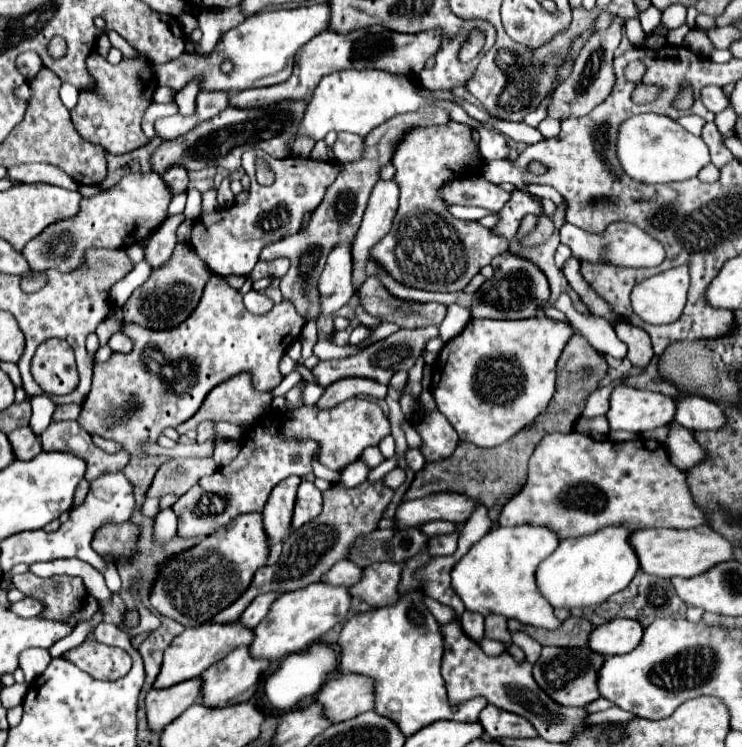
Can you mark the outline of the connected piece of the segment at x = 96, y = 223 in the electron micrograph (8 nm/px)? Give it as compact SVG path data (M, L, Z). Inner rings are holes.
M131 173L101 195L81 199L81 213L77 217L59 221L57 225L45 229L45 233L25 245L23 255L33 271L61 269L69 273L69 269L77 269L83 259L83 251L89 247L119 249L131 247L145 239L165 219L171 199L173 193L159 173Z

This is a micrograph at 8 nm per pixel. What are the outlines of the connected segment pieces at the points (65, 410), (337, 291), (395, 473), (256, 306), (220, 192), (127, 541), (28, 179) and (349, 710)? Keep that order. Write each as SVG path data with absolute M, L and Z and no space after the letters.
M59 405L57 411L55 411L55 419L73 419L73 421L77 421L79 419L79 413L81 413L81 405Z
M337 243L327 255L327 265L319 281L321 315L333 315L357 293L351 265L351 243Z
M397 467L397 469L393 469L391 473L387 473L387 475L383 477L383 481L387 483L389 488L395 490L403 485L403 481L405 481L405 471Z
M249 291L243 297L243 303L255 315L265 315L265 313L269 313L273 309L273 301L267 299L263 293L257 293L257 291Z
M225 178L217 190L217 202L223 207L230 207L234 203L235 195L230 189L230 178Z
M125 523L125 525L105 525L93 537L93 549L99 555L111 555L115 563L125 565L131 555L135 553L135 543L139 539L139 525Z
M29 163L29 165L15 165L7 169L7 175L19 183L37 183L37 181L49 181L53 185L61 185L65 189L77 191L77 183L59 167L47 165L47 163Z
M357 673L335 675L321 687L317 697L317 701L325 707L325 715L335 723L371 711L373 699L375 681L367 675Z

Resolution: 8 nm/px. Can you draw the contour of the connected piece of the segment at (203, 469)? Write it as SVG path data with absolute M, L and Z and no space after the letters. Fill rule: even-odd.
M211 457L197 459L171 459L157 471L147 497L163 497L167 493L183 495L189 487L197 483L197 479L211 475L217 471L217 463Z

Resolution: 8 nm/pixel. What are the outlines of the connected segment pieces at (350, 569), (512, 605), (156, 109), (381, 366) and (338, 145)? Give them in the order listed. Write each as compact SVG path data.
M339 561L337 565L333 565L333 569L329 569L329 573L325 575L325 581L329 581L331 585L355 585L361 581L361 567L357 567L353 561Z
M527 523L515 527L495 527L453 567L451 585L469 611L483 615L499 613L505 617L515 617L525 625L557 629L561 621L555 617L551 603L541 595L535 583L537 565L551 555L557 545L559 537L551 527Z
M151 103L145 117L143 117L143 133L149 137L149 139L155 139L157 137L157 131L153 127L153 123L159 119L159 117L169 117L169 115L177 115L177 103L167 103L167 105L159 105L159 103Z
M429 325L429 327L423 327L423 329L413 329L413 331L407 331L407 329L401 329L397 331L395 335L387 337L387 339L381 339L377 343L371 343L367 347L361 347L357 349L355 355L349 355L345 359L333 359L333 361L321 361L313 373L319 381L321 387L327 387L331 385L333 381L337 381L337 377L377 377L377 381L381 381L383 385L389 383L389 379L393 377L393 373L401 371L401 369L411 369L415 365L415 361L419 359L419 355L423 353L425 345L429 339L433 337L439 337L439 325Z
M337 133L337 141L331 149L337 161L353 161L353 157L361 157L361 137L353 133Z

